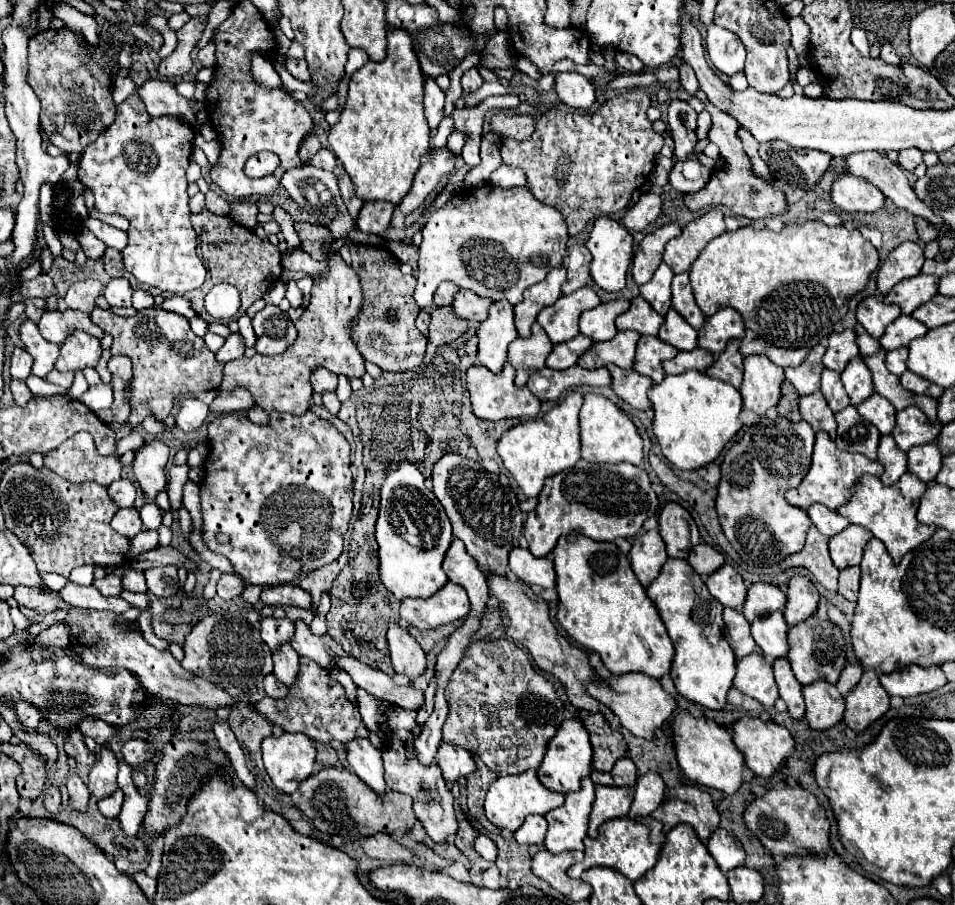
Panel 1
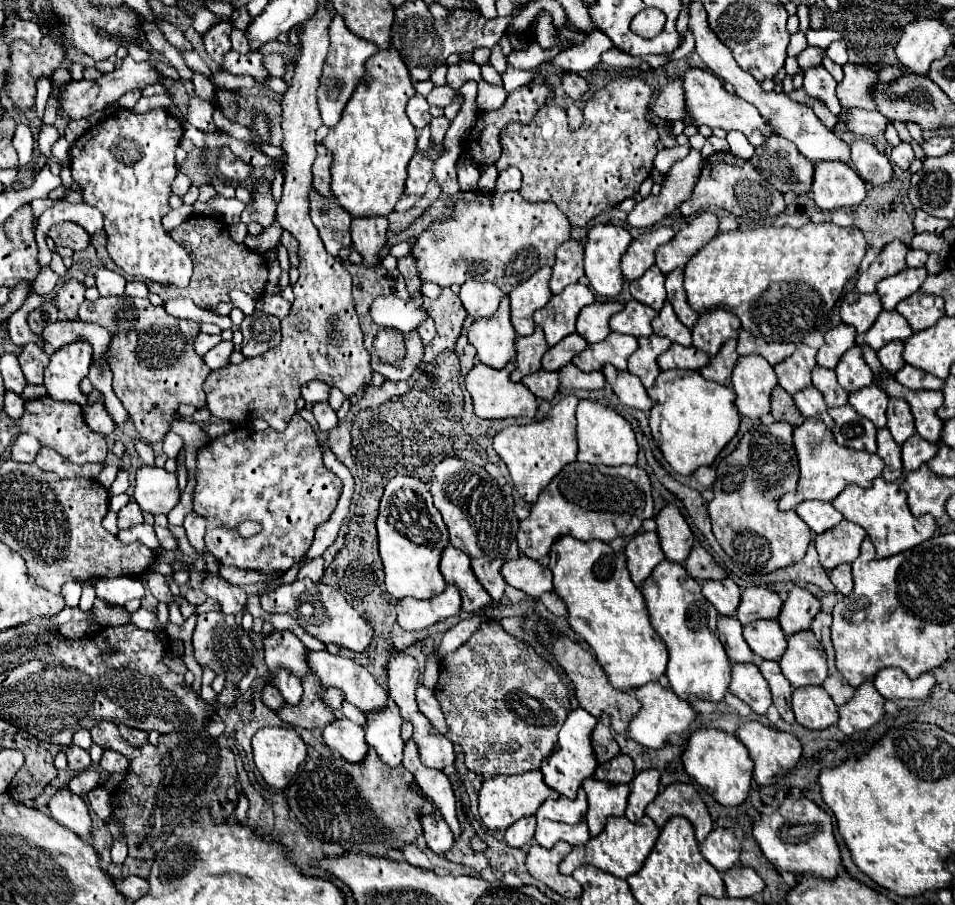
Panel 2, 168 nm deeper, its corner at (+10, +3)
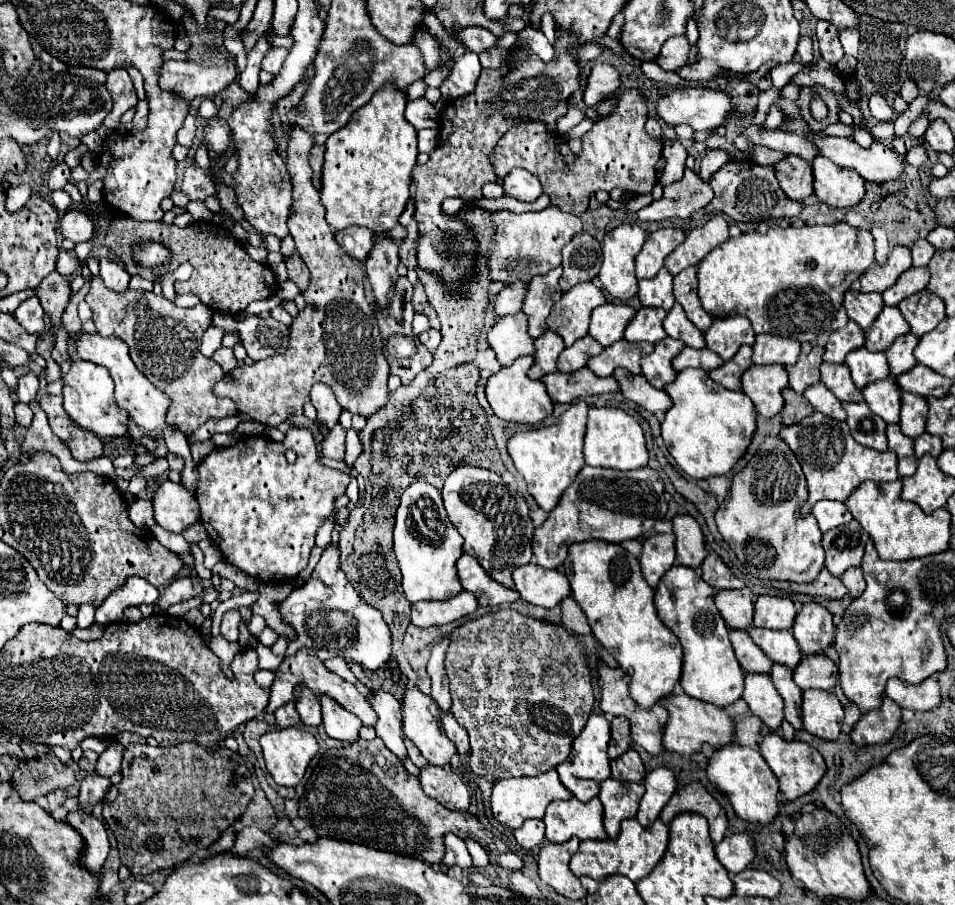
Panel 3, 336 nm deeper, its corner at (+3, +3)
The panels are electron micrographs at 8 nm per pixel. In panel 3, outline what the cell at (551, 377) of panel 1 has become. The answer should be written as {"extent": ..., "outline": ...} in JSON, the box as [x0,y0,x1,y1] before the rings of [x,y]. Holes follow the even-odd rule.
{"extent":[541,367,619,403],"outline":[[[587,367],[575,371],[575,373],[549,373],[541,379],[547,387],[549,397],[555,403],[571,403],[575,399],[583,399],[587,395],[599,395],[599,393],[609,393],[617,391],[619,383],[615,377],[597,377],[593,371]]]}

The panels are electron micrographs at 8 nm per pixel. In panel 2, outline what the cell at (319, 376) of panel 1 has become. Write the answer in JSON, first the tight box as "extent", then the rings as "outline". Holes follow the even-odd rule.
{"extent":[302,381,330,403],"outline":[[[310,381],[302,387],[302,399],[306,403],[328,401],[328,395],[330,395],[330,387],[326,387],[326,383],[322,383],[322,381]]]}

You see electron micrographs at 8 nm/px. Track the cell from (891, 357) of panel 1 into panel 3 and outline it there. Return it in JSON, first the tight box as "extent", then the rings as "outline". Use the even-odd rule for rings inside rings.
{"extent":[885,333,919,375],"outline":[[[905,333],[905,335],[897,337],[895,343],[885,351],[893,375],[901,375],[901,373],[909,371],[917,363],[917,359],[913,357],[913,349],[915,349],[917,343],[919,343],[917,335]]]}

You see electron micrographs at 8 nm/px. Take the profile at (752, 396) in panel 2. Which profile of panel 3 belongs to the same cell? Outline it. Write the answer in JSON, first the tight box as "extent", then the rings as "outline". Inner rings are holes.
{"extent":[741,365,787,417],"outline":[[[751,365],[741,377],[743,393],[753,401],[755,411],[763,417],[775,417],[783,409],[781,391],[787,387],[783,365]]]}

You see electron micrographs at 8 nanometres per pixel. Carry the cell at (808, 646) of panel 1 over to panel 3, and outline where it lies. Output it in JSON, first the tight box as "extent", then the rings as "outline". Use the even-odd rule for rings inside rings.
{"extent":[793,653,839,691],"outline":[[[825,653],[823,655],[803,655],[801,663],[793,669],[793,679],[803,691],[805,689],[829,691],[839,679],[839,669],[835,661],[831,661]]]}

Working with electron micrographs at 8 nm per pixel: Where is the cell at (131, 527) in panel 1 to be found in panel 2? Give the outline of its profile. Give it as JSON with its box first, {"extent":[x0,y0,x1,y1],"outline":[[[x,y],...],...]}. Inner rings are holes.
{"extent":[118,501,144,529],"outline":[[[130,501],[124,509],[120,509],[118,513],[118,527],[120,529],[128,529],[132,525],[140,525],[144,523],[144,517],[142,517],[142,509],[138,507],[136,501]]]}

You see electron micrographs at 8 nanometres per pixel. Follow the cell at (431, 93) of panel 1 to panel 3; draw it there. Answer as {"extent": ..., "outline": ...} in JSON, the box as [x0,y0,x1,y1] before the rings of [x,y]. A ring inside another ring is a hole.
{"extent":[405,97,439,129],"outline":[[[425,97],[409,101],[405,109],[405,117],[409,123],[413,123],[415,129],[437,129],[439,127],[439,113]]]}

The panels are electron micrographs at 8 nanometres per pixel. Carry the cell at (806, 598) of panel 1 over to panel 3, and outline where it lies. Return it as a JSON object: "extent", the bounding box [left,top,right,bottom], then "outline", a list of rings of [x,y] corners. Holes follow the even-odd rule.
{"extent":[791,601,835,655],"outline":[[[815,601],[803,603],[801,611],[795,617],[791,633],[805,655],[823,653],[823,649],[831,643],[835,635],[833,615]]]}

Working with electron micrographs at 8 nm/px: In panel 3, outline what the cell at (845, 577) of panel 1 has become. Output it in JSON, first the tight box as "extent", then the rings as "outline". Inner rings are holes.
{"extent":[841,567,865,597],"outline":[[[851,567],[849,571],[845,571],[845,575],[841,575],[841,581],[849,589],[851,597],[859,597],[865,591],[865,579],[861,567]]]}

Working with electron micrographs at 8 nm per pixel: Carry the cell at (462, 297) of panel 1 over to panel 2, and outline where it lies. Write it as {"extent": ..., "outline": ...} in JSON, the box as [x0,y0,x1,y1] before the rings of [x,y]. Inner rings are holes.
{"extent":[460,279,506,319],"outline":[[[470,279],[460,287],[460,299],[468,315],[472,315],[474,319],[494,315],[504,297],[506,293],[504,291],[500,293],[500,289],[492,283],[480,283]]]}

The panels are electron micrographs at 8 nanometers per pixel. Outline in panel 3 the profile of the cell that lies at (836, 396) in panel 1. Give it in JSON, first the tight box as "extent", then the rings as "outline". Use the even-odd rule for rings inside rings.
{"extent":[821,363,863,403],"outline":[[[823,363],[821,365],[821,383],[825,383],[829,387],[829,391],[833,391],[833,395],[841,403],[861,401],[863,399],[861,391],[853,385],[851,375],[849,375],[849,367],[845,363],[843,365]]]}

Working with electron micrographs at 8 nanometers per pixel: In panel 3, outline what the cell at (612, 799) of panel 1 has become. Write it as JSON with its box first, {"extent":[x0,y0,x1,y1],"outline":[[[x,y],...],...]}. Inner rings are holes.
{"extent":[599,779,645,839],"outline":[[[615,779],[601,783],[599,799],[603,803],[603,823],[609,839],[617,839],[623,819],[635,817],[643,793],[645,787],[641,783],[621,783]]]}

